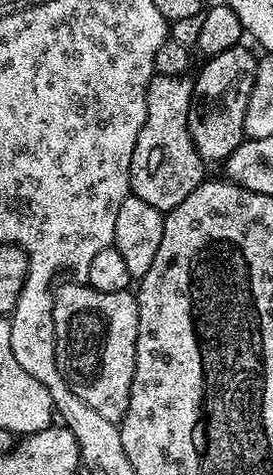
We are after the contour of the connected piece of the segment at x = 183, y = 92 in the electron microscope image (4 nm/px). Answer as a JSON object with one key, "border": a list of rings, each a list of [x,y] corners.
{"border":[[[155,74],[146,94],[146,120],[138,134],[130,166],[130,190],[140,201],[148,201],[158,211],[171,211],[188,193],[204,181],[204,160],[196,149],[188,129],[188,109],[194,96],[194,84],[180,75]]]}

